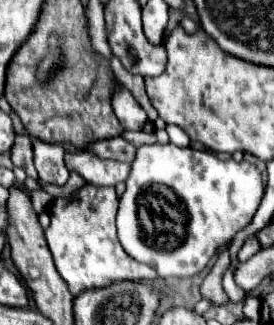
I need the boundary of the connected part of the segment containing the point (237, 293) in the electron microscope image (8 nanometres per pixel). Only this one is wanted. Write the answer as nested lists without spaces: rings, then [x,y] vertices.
[[[231,266],[228,267],[222,279],[223,288],[231,302],[240,302],[245,298],[245,292],[234,282]]]

